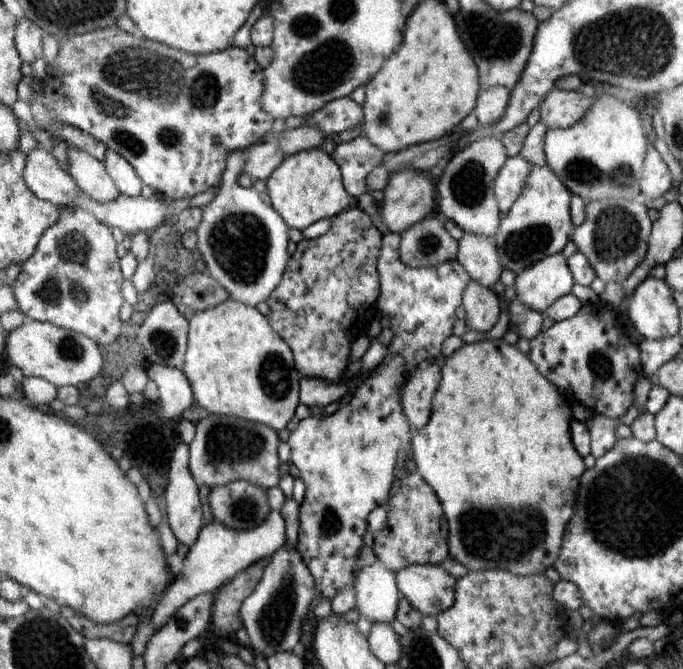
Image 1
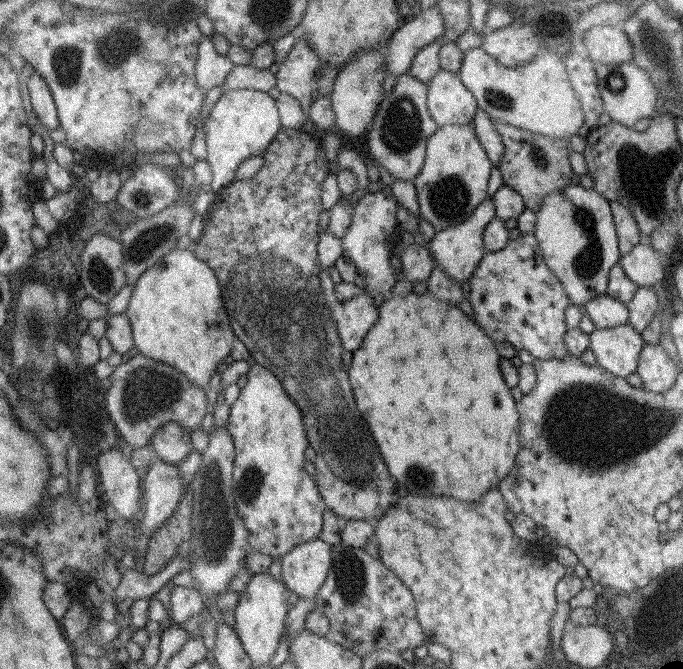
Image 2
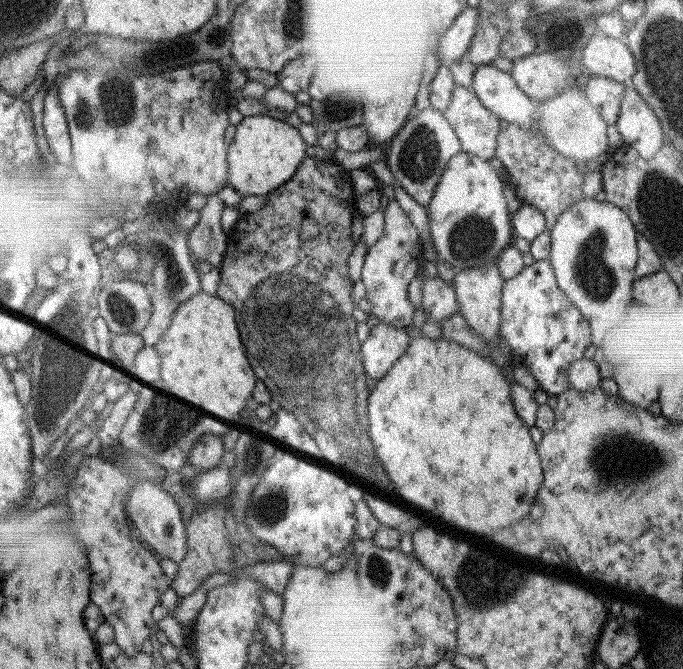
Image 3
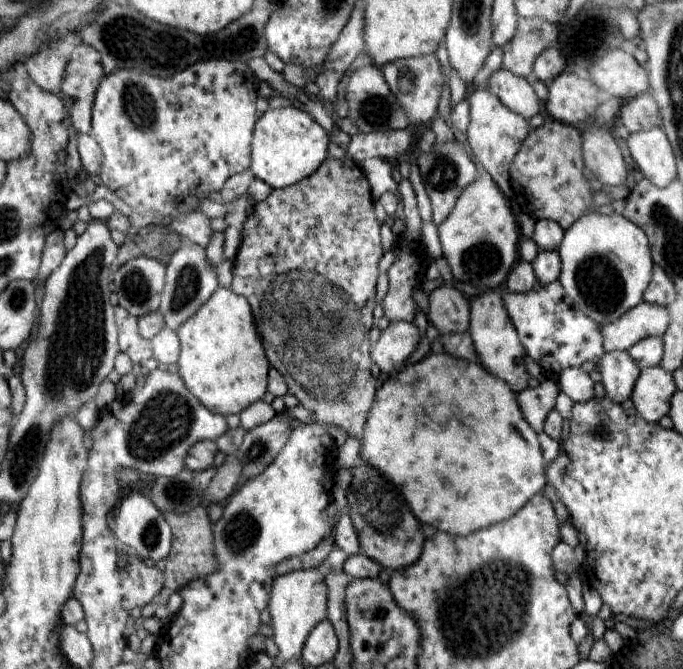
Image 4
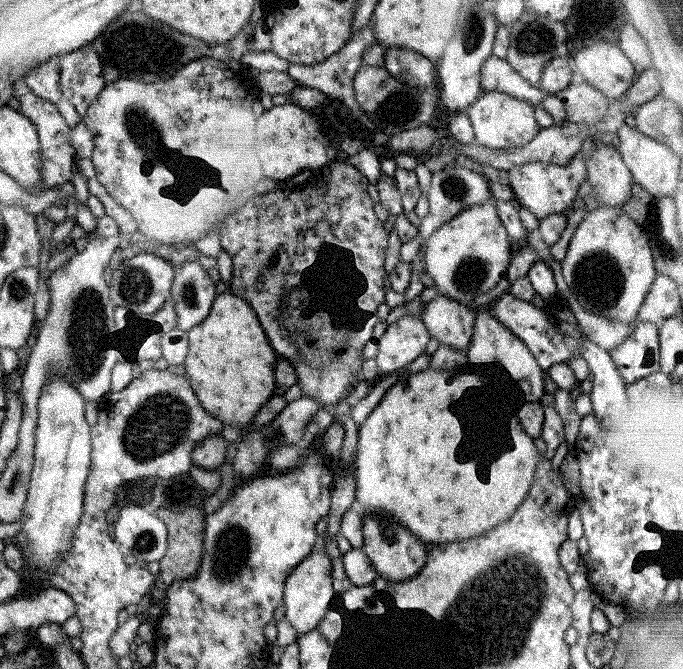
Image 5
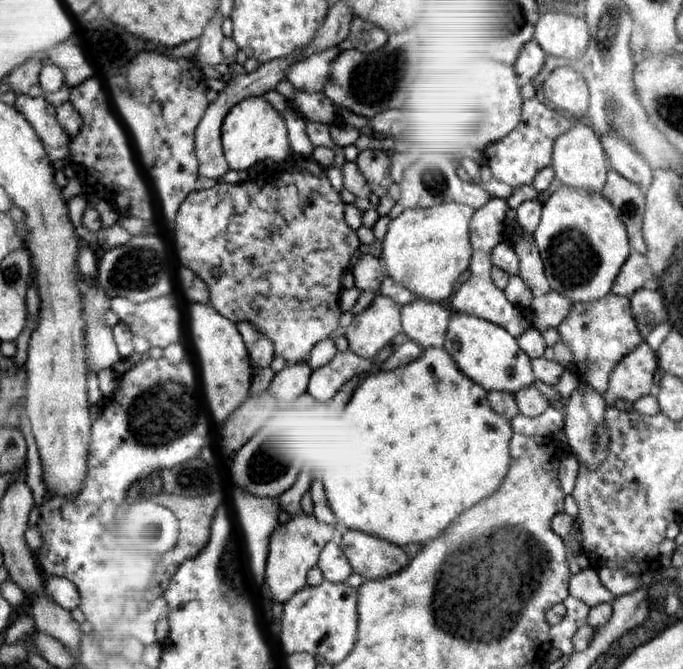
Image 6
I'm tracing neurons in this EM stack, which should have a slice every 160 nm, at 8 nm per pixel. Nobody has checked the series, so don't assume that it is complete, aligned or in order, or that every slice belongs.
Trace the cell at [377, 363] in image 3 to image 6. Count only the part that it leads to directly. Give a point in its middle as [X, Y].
[380, 322]

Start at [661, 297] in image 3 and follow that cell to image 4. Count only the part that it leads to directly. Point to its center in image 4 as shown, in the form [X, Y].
[647, 320]

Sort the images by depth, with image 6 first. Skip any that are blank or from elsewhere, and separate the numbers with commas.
6, 5, 4, 3, 2, 1

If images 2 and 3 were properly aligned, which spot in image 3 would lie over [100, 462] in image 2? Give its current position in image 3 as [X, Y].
[134, 481]

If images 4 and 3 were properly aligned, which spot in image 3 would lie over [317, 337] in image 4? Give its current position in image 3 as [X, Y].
[306, 345]

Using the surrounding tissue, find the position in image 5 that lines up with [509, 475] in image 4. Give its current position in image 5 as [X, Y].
[509, 475]

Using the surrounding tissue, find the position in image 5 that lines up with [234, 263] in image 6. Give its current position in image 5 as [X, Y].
[277, 268]

